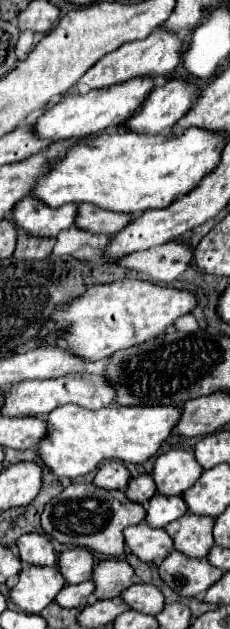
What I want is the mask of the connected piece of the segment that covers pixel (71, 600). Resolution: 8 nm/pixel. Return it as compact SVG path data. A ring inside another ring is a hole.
M83 582L75 586L63 586L61 592L55 596L55 602L61 608L83 608L93 592L93 582Z

